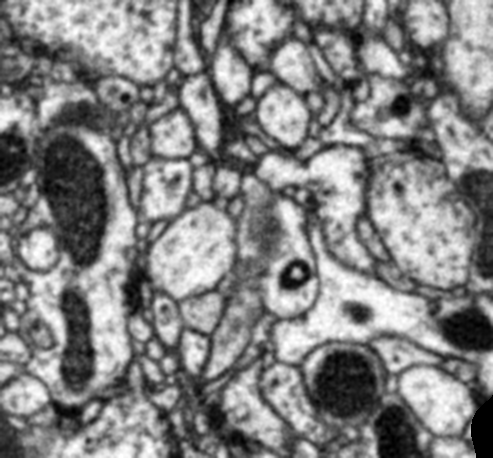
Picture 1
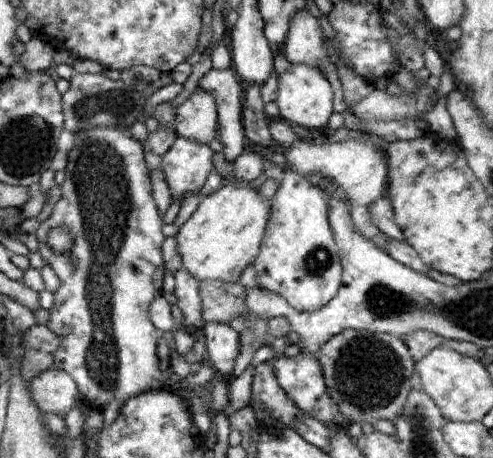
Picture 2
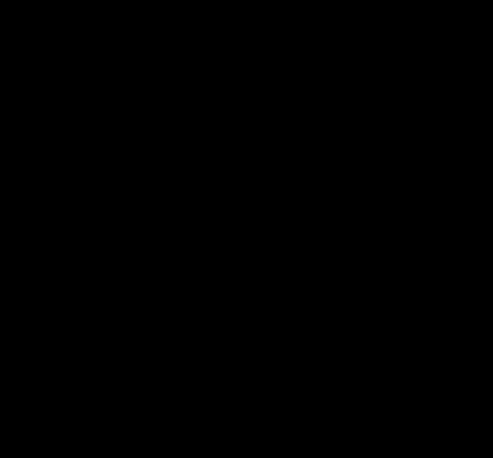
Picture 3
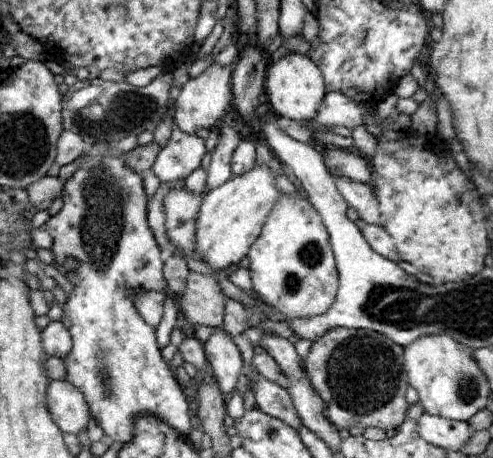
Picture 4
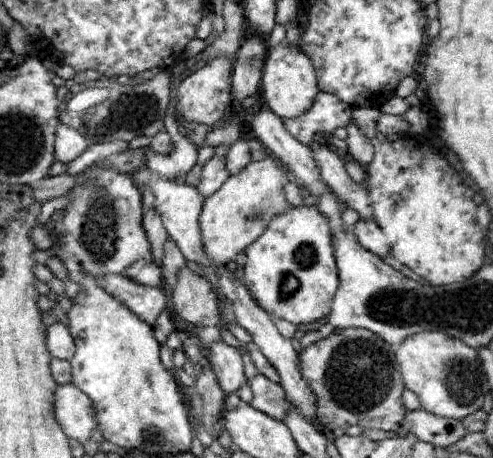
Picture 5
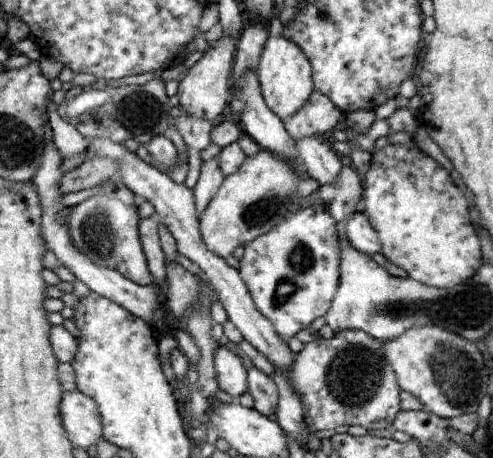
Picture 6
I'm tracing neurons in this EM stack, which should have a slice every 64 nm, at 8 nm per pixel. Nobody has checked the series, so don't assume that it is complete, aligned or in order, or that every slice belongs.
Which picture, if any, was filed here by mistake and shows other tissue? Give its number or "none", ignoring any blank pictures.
none

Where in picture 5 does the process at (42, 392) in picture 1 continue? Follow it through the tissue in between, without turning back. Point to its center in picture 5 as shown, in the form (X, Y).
(74, 409)

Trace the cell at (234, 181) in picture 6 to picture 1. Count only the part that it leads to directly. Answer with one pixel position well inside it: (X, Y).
(198, 250)

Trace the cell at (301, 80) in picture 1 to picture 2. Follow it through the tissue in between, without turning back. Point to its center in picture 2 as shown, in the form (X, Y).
(305, 45)

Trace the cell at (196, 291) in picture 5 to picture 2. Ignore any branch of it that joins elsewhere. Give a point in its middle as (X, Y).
(221, 303)

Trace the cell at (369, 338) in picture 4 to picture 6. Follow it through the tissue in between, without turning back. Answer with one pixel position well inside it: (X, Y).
(343, 381)

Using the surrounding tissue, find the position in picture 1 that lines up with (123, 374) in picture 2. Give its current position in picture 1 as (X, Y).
(98, 385)

